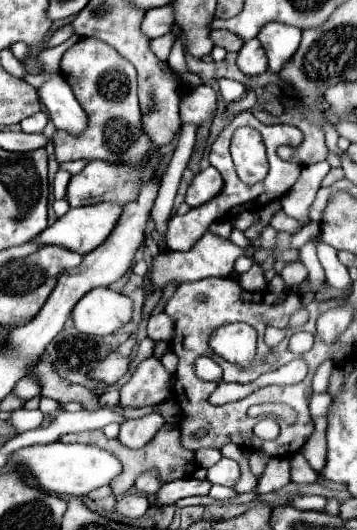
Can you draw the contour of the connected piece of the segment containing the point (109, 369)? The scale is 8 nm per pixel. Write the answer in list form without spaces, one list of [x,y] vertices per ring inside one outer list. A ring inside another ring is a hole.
[[[116,351],[110,353],[97,367],[93,367],[88,375],[97,381],[109,384],[117,382],[128,370],[130,356],[120,356]]]

